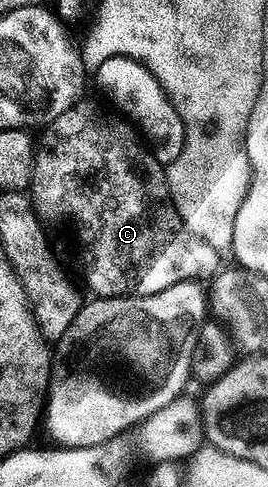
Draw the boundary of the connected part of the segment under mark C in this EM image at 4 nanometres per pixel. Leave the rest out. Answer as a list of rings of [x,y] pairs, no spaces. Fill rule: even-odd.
[[[83,97],[65,109],[65,113],[50,120],[42,128],[43,136],[40,139],[38,136],[35,143],[30,198],[40,212],[60,211],[71,218],[75,235],[79,238],[83,279],[96,296],[148,295],[169,289],[169,285],[177,285],[181,281],[203,281],[214,276],[221,267],[220,248],[185,229],[167,193],[164,164],[156,161],[136,128],[126,118],[115,115],[102,111],[97,104]]]

